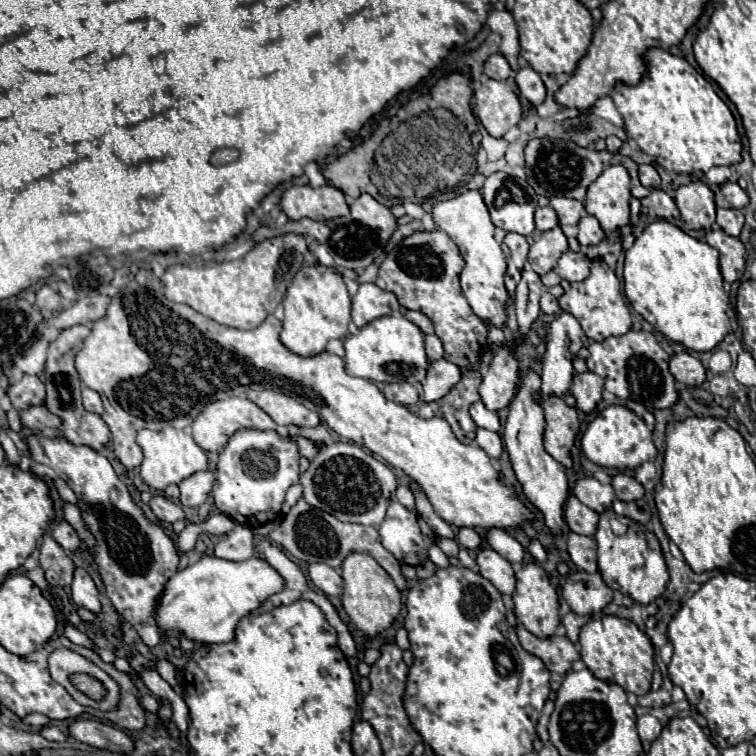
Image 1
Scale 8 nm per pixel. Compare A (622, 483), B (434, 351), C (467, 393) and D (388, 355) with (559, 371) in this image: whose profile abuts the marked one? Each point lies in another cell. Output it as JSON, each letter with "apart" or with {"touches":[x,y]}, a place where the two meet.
{"A":"apart","B":"apart","C":"apart","D":"apart"}

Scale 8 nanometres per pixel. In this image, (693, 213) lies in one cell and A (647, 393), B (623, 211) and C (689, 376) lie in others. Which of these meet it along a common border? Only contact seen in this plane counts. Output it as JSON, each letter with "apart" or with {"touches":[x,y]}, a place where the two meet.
{"A":"apart","B":"apart","C":"apart"}

